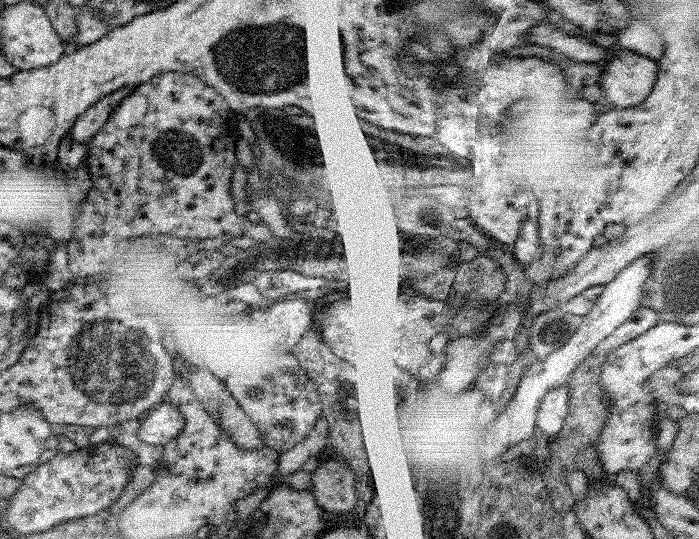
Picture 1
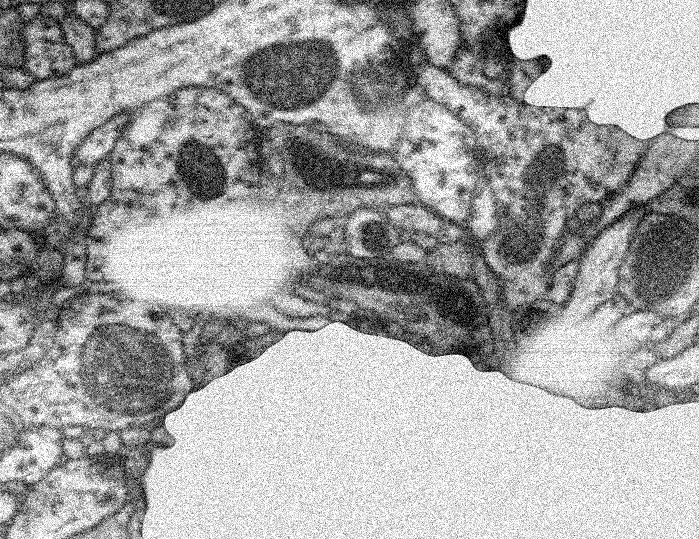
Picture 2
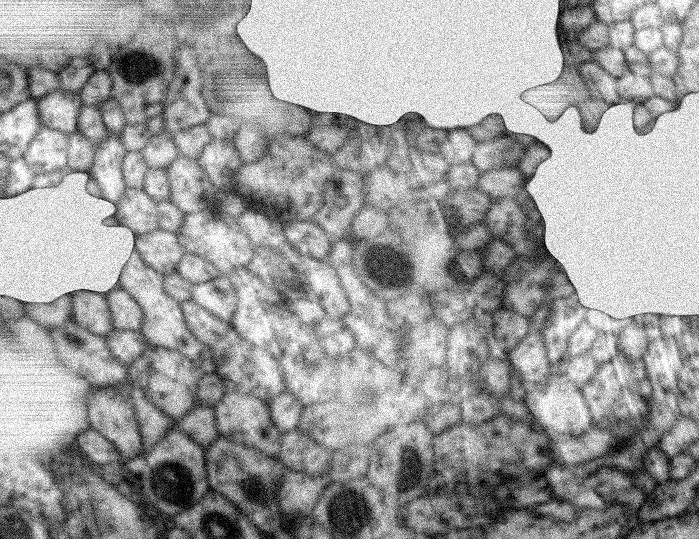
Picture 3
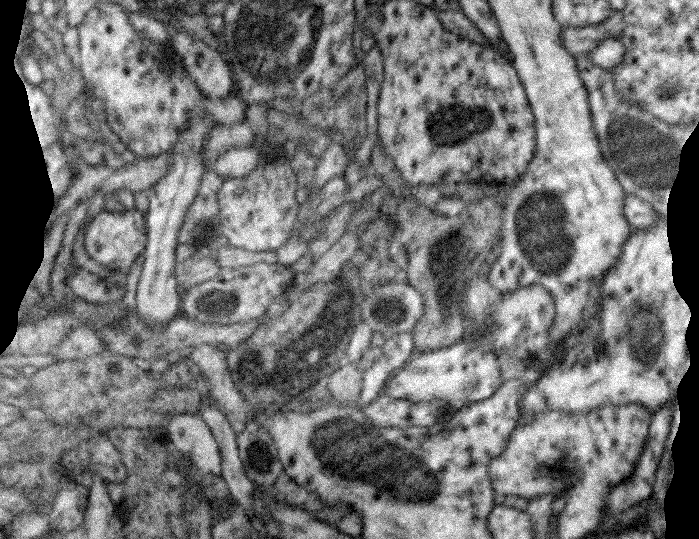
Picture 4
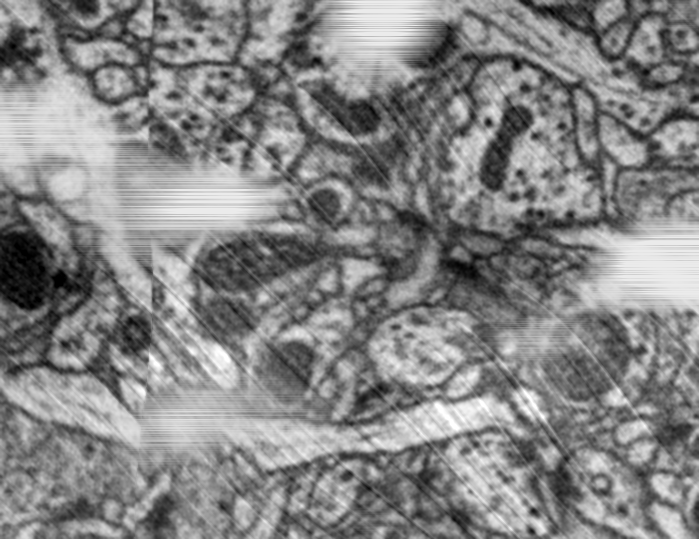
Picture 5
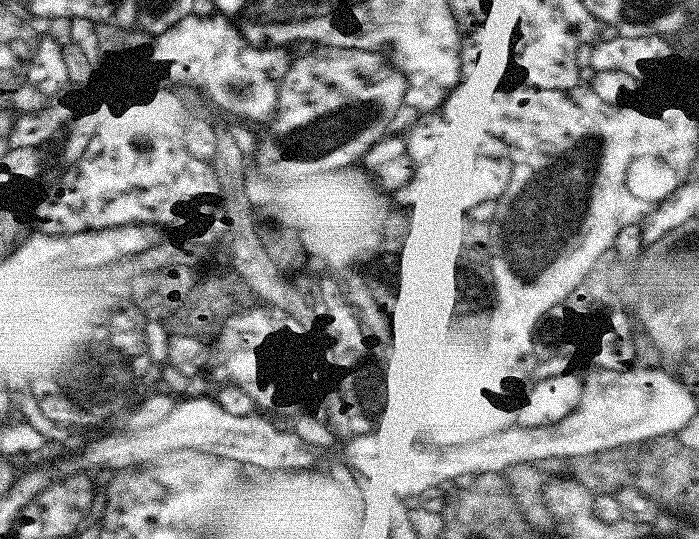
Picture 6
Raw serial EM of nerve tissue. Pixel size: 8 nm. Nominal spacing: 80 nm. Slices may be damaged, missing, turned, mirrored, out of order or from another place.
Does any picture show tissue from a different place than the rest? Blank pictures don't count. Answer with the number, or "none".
3

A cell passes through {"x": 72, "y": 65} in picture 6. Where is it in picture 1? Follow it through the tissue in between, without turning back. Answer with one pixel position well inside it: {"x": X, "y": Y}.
{"x": 63, "y": 19}

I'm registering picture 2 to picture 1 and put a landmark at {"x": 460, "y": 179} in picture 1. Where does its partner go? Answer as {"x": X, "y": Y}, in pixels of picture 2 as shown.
{"x": 405, "y": 195}

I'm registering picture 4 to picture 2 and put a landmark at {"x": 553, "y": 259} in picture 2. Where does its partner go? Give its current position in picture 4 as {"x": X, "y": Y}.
{"x": 320, "y": 482}

